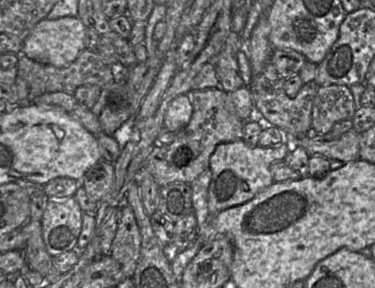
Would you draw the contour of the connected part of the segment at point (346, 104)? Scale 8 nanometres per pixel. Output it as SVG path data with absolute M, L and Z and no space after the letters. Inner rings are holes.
M346 85L319 86L312 109L312 131L328 134L335 123L353 118L356 108Z

